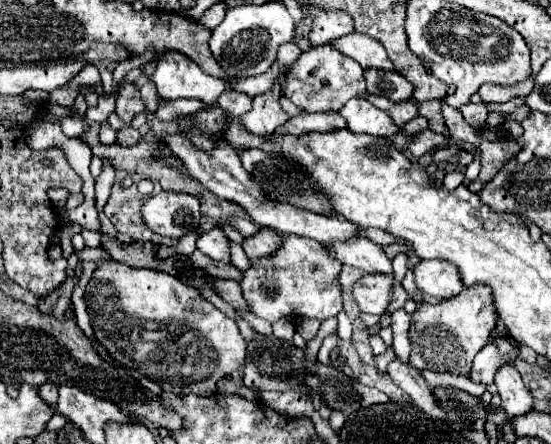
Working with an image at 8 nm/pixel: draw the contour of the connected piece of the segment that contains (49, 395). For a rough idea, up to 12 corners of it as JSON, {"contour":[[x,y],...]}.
{"contour":[[56,384],[40,386],[40,396],[46,404],[56,406]]}

